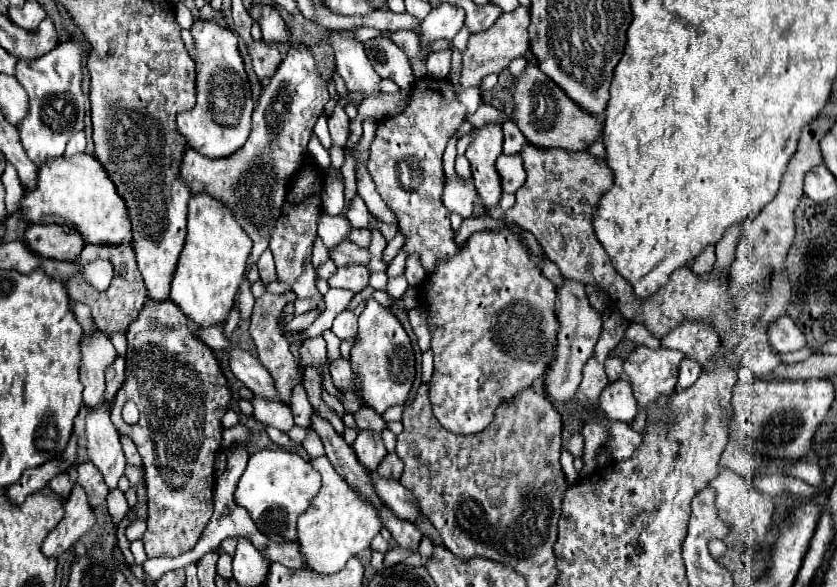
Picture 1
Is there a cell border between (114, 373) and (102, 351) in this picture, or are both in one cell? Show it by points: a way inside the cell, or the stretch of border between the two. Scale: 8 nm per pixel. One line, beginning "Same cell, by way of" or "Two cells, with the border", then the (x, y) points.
Two cells, with the border (105, 400), (104, 371), (106, 370), (106, 367), (108, 365), (112, 365), (112, 363), (114, 363), (114, 359), (116, 359), (118, 355)

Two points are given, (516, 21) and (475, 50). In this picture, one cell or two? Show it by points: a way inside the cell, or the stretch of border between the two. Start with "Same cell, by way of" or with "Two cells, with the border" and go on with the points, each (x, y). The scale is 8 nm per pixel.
Same cell, by way of (493, 54)

